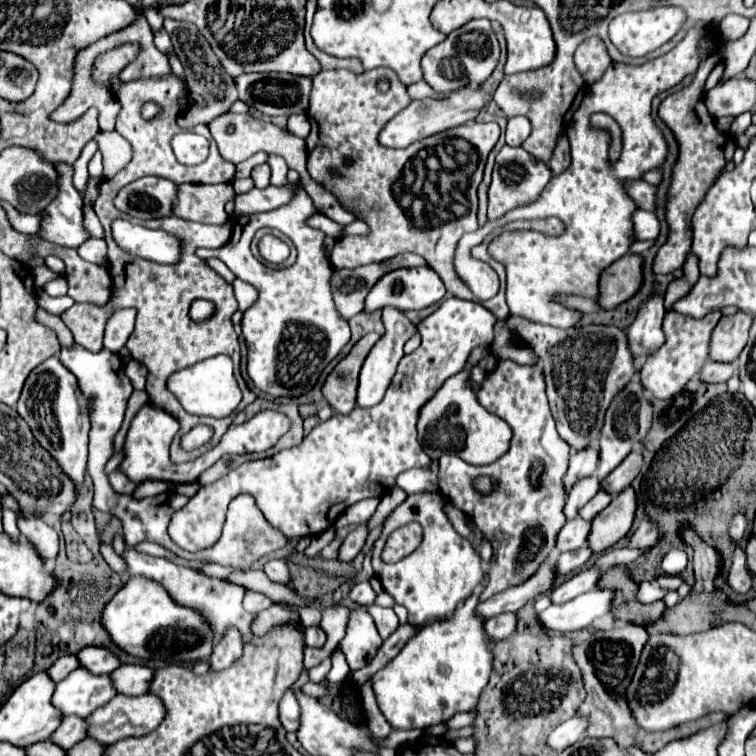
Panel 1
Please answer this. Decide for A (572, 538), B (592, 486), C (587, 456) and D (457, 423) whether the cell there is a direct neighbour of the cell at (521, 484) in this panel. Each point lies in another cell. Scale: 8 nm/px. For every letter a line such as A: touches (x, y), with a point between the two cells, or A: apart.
A: touches (559, 532)
B: touches (564, 506)
C: touches (565, 472)
D: touches (498, 457)

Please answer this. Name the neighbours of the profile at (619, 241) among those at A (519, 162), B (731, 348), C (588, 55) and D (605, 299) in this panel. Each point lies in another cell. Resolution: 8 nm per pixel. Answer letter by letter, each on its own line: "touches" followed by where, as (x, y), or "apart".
A: touches (527, 203)
B: apart
C: touches (601, 76)
D: touches (603, 271)

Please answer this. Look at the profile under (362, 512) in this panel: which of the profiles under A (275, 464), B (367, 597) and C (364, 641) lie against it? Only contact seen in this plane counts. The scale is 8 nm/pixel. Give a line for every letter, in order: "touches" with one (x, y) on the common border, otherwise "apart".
A: touches (363, 499)
B: apart
C: apart

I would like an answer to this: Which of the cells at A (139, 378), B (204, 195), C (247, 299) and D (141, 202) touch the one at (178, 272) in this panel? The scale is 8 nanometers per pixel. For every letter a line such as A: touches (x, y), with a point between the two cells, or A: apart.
A: touches (146, 371)
B: touches (215, 224)
C: touches (235, 296)
D: touches (143, 219)

